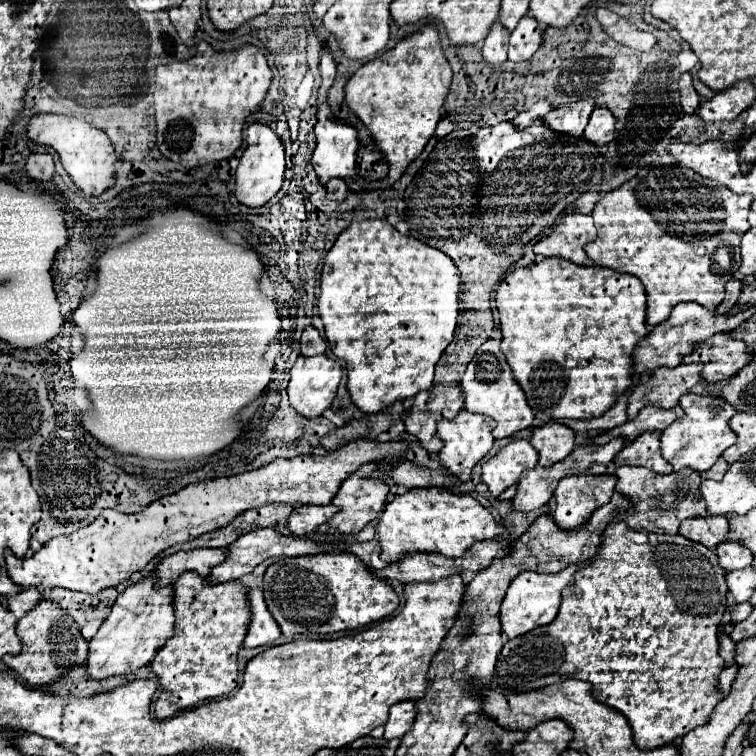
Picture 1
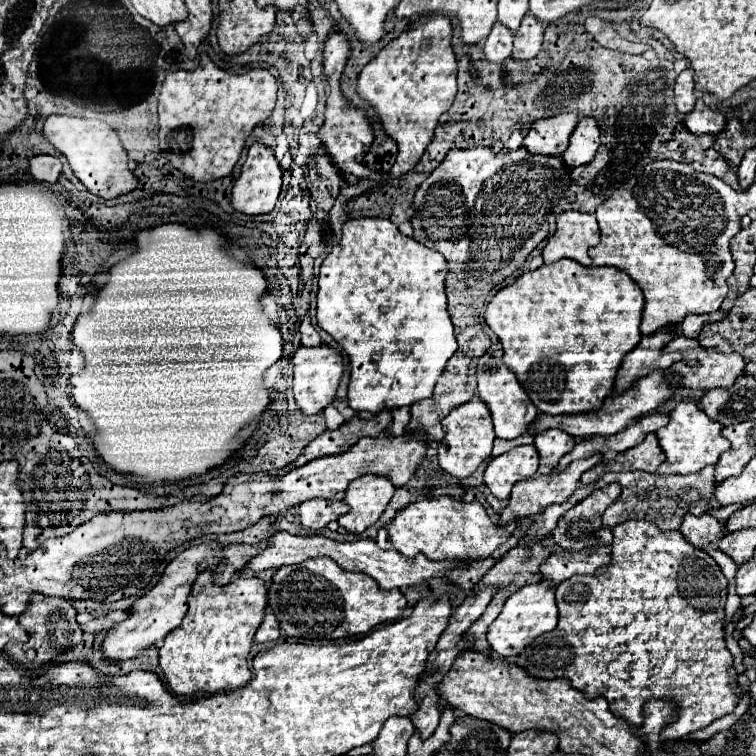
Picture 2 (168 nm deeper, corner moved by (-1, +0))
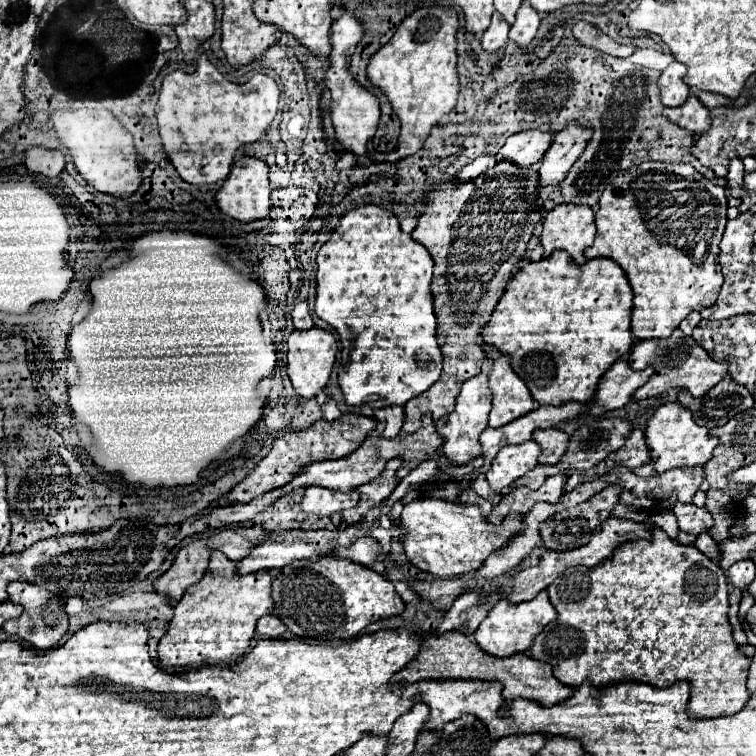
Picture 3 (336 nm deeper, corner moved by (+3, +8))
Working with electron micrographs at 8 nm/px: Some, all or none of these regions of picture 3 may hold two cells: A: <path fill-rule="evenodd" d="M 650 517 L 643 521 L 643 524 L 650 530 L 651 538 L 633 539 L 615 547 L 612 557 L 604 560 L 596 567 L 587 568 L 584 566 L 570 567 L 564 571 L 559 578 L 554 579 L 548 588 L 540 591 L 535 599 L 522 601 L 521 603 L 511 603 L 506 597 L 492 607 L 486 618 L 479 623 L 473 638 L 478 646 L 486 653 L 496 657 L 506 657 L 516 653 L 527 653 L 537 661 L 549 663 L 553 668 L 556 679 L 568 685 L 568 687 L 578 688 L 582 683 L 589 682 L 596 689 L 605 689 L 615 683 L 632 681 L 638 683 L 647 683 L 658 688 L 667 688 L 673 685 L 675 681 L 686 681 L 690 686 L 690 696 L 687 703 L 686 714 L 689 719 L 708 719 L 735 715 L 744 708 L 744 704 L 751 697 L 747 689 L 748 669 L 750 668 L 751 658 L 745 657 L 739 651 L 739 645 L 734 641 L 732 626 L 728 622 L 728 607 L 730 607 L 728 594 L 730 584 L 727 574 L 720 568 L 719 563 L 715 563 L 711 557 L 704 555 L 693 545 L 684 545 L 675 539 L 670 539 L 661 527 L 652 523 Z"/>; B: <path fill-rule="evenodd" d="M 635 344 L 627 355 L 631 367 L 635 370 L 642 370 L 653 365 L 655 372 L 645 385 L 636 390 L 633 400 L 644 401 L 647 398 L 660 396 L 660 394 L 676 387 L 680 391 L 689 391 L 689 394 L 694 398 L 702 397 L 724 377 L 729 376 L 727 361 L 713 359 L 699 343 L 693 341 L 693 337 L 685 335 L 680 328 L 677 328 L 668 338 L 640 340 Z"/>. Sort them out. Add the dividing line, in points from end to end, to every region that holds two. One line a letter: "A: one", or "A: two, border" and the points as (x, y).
A: two, border (546, 590), (556, 615), (533, 639), (526, 652)
B: one

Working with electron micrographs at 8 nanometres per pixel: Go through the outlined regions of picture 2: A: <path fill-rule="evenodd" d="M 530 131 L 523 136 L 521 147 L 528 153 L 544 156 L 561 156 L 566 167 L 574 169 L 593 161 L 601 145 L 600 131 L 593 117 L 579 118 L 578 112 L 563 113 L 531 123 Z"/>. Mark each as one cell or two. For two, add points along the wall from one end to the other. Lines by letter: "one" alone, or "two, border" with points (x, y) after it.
A: two, border (579, 118), (569, 137), (561, 155)

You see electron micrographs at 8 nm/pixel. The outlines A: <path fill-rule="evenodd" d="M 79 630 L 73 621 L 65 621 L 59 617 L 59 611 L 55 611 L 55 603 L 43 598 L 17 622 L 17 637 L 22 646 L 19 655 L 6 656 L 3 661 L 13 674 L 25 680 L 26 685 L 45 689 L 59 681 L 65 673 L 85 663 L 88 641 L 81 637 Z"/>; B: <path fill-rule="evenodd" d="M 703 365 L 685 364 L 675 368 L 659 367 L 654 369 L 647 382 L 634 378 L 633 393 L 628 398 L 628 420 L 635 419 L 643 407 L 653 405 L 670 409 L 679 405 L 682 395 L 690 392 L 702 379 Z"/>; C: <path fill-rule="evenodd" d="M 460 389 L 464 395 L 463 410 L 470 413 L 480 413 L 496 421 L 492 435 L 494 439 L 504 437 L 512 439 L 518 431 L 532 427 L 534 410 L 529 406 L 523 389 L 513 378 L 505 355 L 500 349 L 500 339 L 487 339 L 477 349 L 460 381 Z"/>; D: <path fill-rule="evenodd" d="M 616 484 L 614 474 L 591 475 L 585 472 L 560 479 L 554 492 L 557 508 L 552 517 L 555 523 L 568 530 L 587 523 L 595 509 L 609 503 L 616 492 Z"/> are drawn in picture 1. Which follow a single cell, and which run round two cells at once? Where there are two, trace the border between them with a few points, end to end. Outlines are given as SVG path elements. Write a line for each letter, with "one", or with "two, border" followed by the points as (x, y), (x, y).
A: one
B: one
C: one
D: one

